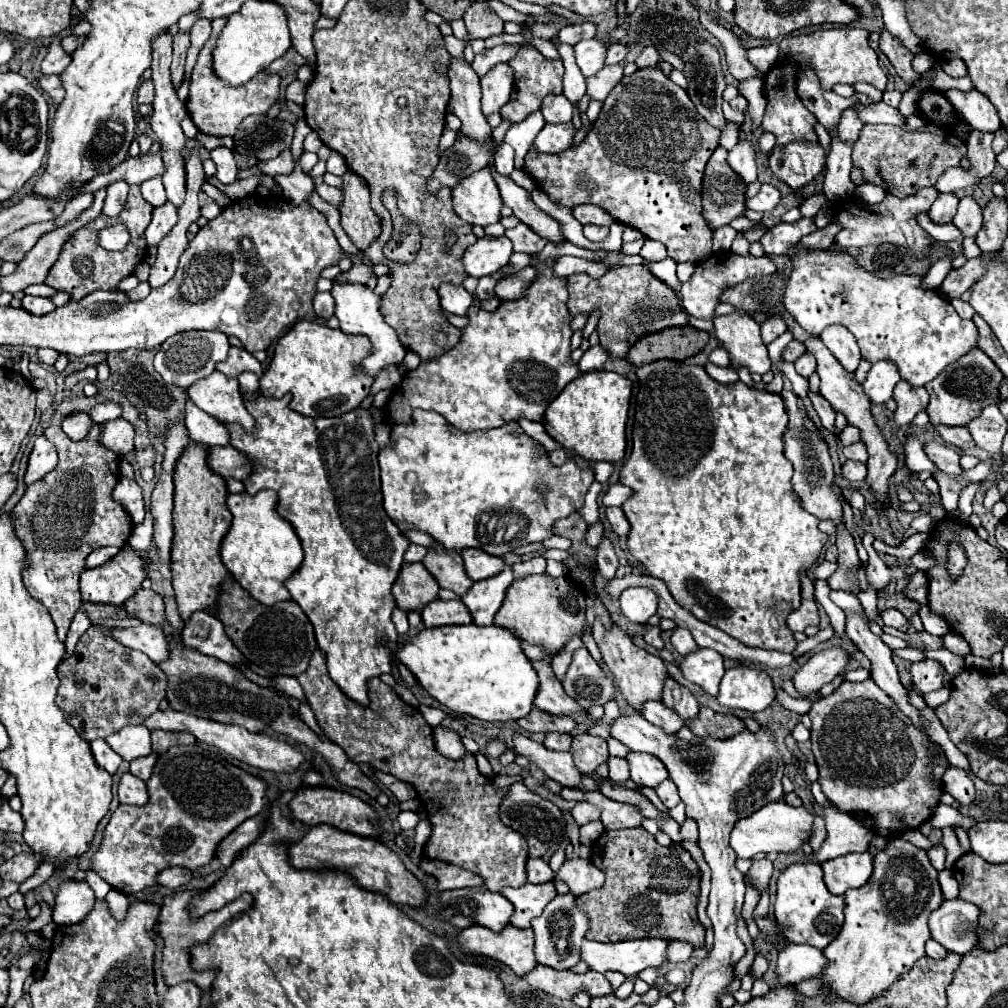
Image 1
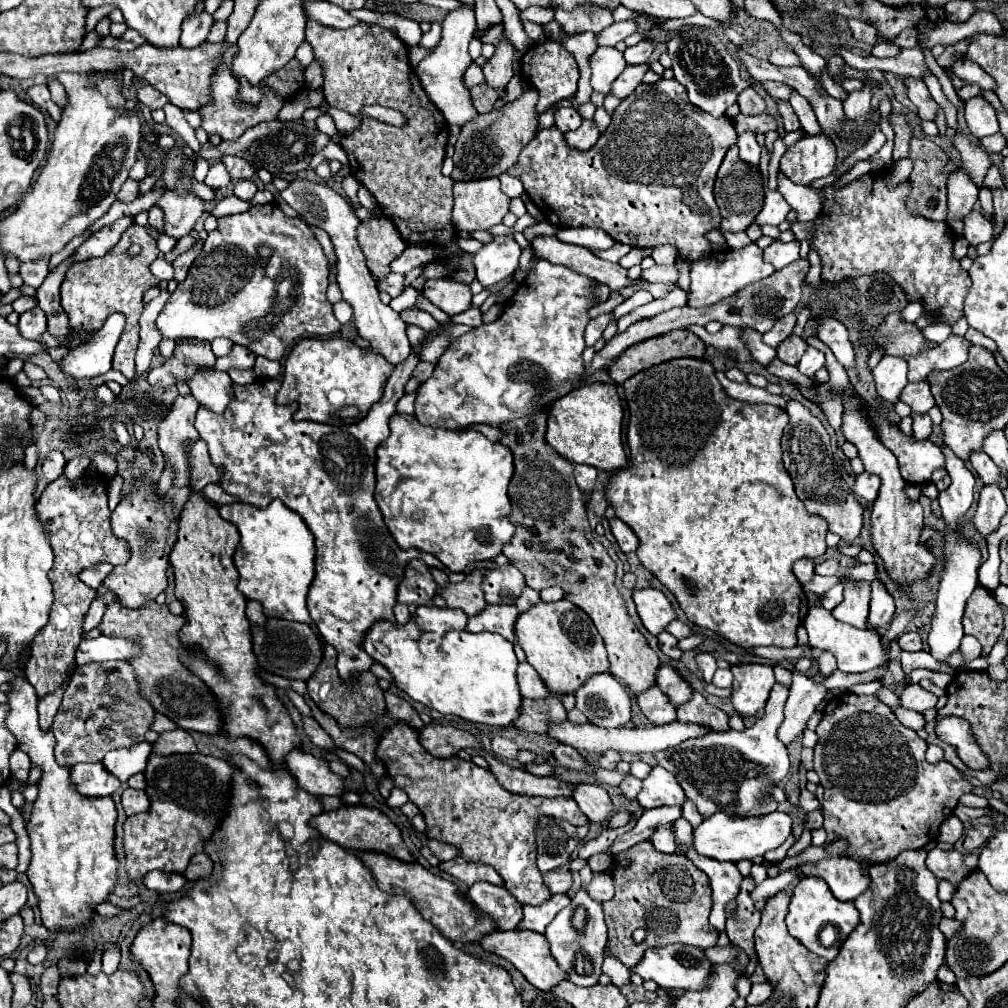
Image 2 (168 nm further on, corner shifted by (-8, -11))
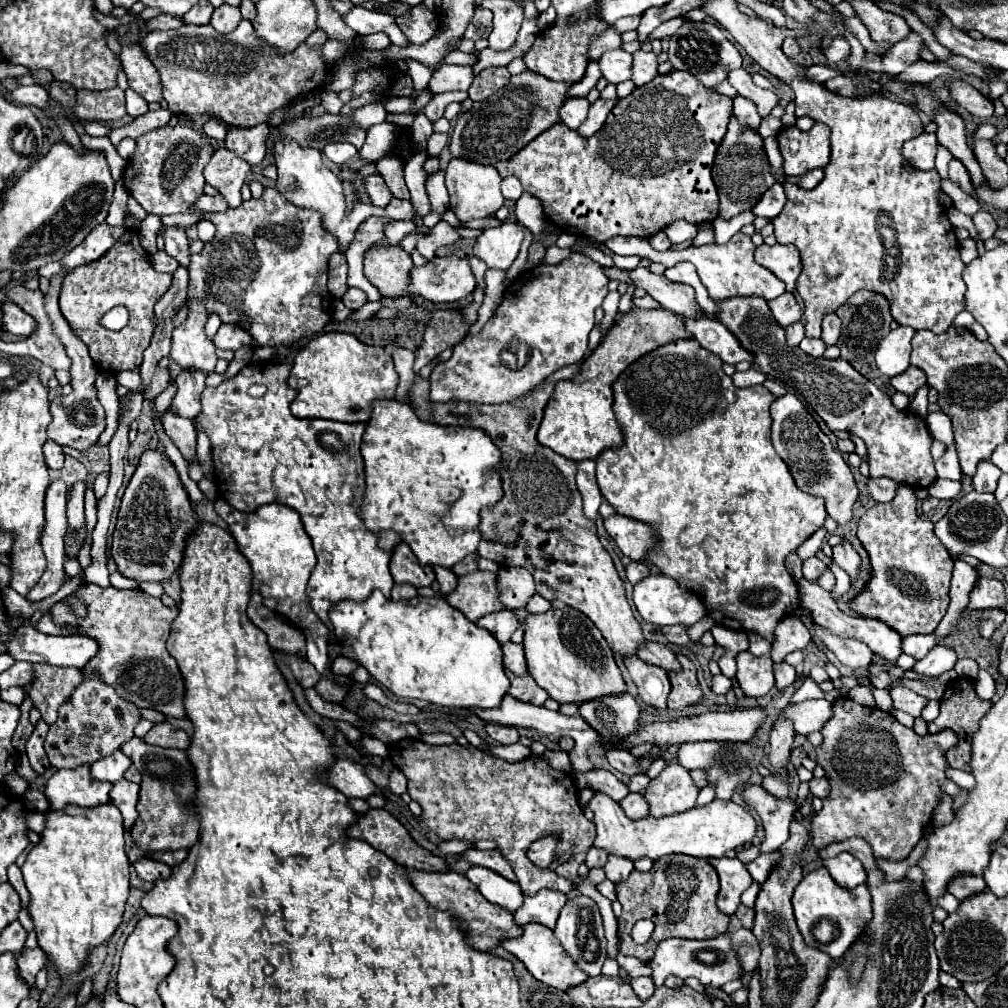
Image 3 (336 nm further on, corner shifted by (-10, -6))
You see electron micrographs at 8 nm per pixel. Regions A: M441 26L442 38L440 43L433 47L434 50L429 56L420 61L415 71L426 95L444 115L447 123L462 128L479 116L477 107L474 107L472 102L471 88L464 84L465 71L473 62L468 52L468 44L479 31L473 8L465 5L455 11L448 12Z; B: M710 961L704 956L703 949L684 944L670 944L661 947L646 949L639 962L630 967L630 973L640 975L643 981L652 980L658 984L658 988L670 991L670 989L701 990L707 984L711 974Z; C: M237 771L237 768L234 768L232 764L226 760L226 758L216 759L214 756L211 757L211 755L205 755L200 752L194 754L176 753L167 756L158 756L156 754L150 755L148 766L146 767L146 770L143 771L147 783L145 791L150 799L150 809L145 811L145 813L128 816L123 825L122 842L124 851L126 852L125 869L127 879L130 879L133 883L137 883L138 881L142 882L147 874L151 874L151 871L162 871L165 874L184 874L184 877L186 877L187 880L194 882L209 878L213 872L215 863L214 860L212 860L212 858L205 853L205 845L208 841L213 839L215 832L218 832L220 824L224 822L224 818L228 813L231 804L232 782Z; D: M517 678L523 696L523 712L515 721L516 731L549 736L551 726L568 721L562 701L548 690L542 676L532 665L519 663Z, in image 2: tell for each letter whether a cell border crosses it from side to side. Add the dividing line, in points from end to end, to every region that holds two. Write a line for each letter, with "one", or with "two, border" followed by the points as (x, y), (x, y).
A: one
B: one
C: two, border (204, 852), (195, 854), (182, 873)
D: two, border (552, 694), (545, 698), (534, 700), (532, 698), (523, 698)

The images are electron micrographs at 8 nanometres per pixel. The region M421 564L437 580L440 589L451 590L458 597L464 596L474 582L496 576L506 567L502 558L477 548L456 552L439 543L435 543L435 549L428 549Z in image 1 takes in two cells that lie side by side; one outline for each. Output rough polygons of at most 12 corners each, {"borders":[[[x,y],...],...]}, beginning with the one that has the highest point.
{"borders":[[[435,543],[421,564],[440,589],[464,596],[474,585],[461,552]],[[477,548],[461,551],[473,582],[496,576],[506,567],[502,558]]]}

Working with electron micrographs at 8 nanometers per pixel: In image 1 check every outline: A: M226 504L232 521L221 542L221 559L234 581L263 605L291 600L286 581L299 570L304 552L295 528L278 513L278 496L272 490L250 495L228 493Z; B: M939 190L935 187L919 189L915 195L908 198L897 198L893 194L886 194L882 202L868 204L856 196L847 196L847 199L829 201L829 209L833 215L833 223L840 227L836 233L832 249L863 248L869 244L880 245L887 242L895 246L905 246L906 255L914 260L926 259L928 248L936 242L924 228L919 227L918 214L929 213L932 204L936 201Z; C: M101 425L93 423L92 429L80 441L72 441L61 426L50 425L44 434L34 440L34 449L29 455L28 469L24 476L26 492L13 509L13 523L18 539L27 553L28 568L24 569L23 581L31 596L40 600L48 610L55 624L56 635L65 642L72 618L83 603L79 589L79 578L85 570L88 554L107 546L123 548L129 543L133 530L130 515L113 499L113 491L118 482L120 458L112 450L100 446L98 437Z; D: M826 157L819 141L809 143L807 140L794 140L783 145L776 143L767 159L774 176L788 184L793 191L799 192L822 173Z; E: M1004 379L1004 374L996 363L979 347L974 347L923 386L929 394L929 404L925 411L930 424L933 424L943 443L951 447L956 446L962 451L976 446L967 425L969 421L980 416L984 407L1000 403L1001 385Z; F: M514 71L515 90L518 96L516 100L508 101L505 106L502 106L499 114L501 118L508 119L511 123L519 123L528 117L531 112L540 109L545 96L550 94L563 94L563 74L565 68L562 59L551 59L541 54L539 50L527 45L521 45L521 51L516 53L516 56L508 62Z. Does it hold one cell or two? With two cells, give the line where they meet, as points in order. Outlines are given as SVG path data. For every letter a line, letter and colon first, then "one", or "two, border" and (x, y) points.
A: one
B: one
C: two, border (43, 434), (54, 444), (58, 459), (56, 465), (48, 473), (26, 485)
D: one
E: two, border (966, 426), (938, 424), (935, 427)
F: one

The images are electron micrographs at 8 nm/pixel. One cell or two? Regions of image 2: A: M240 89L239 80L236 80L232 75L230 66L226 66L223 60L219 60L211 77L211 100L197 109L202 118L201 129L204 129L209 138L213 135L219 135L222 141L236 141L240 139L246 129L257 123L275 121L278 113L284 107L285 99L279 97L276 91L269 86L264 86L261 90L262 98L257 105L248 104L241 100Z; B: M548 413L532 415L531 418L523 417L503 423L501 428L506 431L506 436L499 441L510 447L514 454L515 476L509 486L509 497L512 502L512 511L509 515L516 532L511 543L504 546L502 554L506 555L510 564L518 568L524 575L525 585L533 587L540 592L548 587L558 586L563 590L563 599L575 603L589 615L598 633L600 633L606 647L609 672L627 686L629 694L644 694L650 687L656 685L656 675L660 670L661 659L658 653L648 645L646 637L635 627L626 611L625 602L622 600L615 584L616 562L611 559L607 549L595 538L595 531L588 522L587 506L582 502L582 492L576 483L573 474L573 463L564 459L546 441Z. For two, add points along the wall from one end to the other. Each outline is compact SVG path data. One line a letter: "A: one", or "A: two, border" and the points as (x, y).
A: one
B: one

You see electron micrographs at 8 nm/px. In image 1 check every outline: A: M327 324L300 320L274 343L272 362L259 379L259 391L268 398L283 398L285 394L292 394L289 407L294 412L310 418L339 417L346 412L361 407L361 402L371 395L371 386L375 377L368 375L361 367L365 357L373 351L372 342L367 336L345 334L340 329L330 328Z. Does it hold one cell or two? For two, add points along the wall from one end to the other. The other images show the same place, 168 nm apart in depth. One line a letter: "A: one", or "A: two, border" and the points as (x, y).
A: one

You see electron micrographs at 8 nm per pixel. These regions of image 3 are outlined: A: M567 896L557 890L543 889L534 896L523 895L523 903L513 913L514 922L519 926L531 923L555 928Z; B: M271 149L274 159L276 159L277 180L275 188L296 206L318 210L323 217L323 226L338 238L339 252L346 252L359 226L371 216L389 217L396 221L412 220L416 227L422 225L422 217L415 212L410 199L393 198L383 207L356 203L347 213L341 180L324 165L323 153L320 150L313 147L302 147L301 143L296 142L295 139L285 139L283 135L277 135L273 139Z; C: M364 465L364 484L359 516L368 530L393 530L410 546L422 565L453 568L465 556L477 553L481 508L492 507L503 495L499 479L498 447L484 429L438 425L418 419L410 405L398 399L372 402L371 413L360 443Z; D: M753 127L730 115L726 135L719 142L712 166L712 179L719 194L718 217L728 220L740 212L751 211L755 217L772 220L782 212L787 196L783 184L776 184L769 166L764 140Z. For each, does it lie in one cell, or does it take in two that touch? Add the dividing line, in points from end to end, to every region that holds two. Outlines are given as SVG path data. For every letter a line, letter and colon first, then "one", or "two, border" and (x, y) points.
A: one
B: one
C: one
D: two, border (775, 183), (759, 198), (751, 210)

